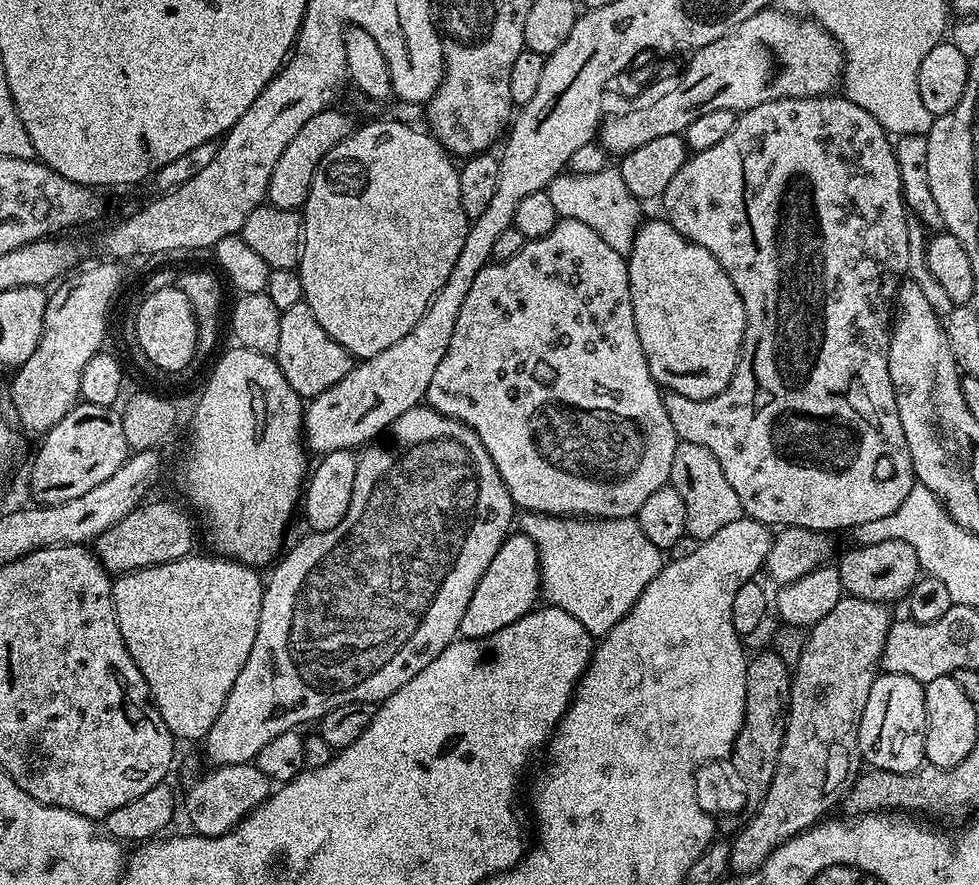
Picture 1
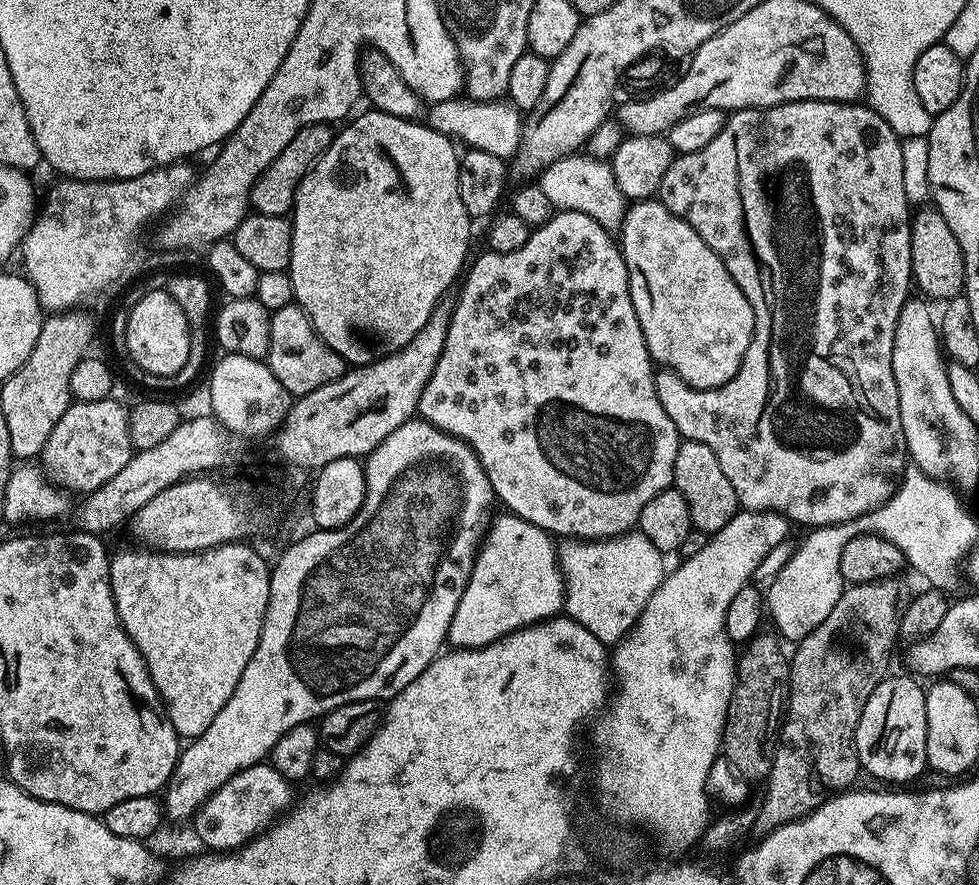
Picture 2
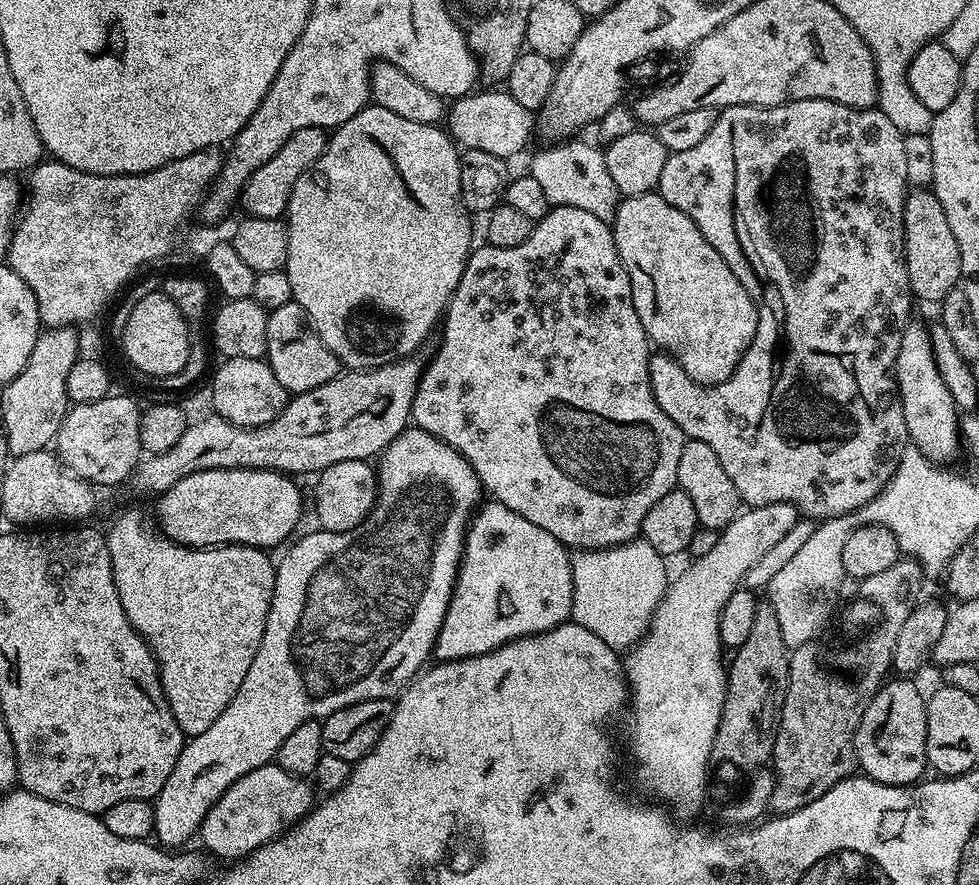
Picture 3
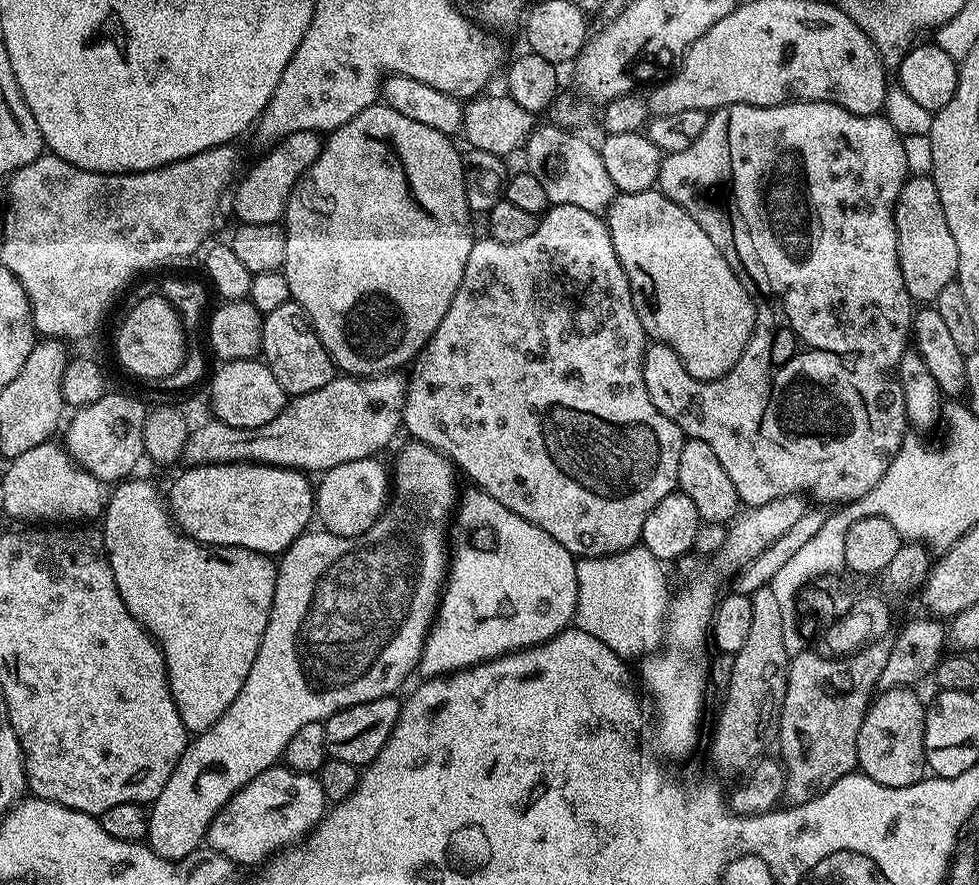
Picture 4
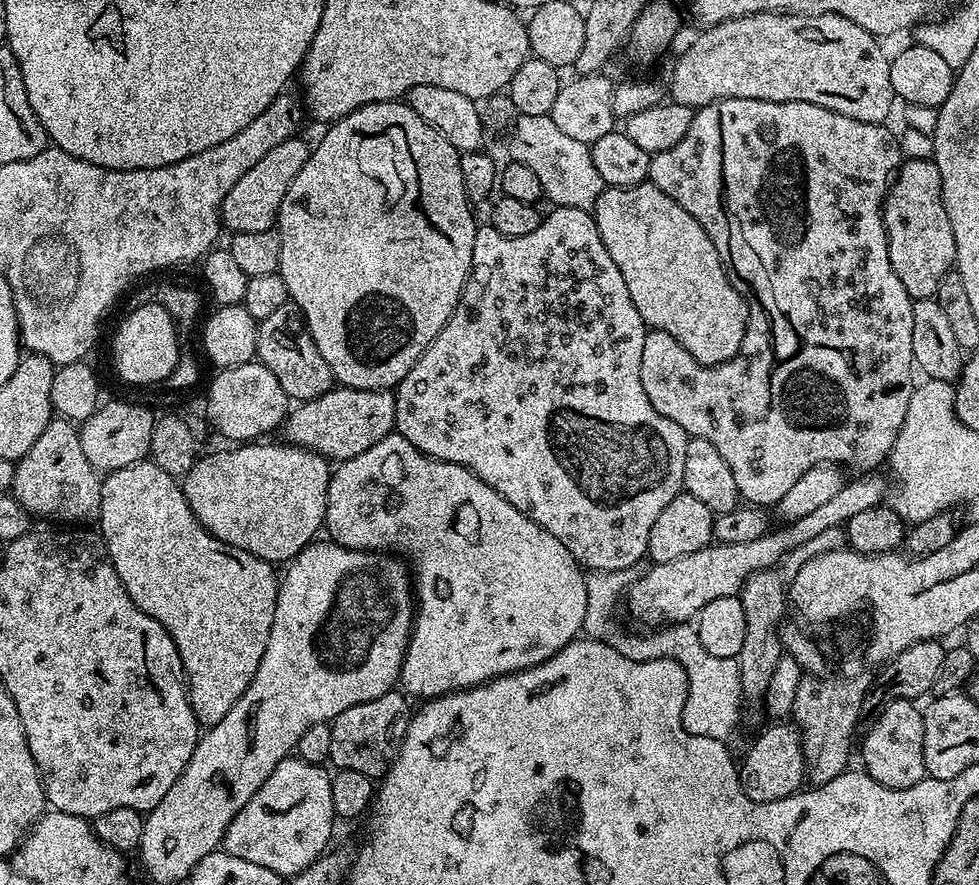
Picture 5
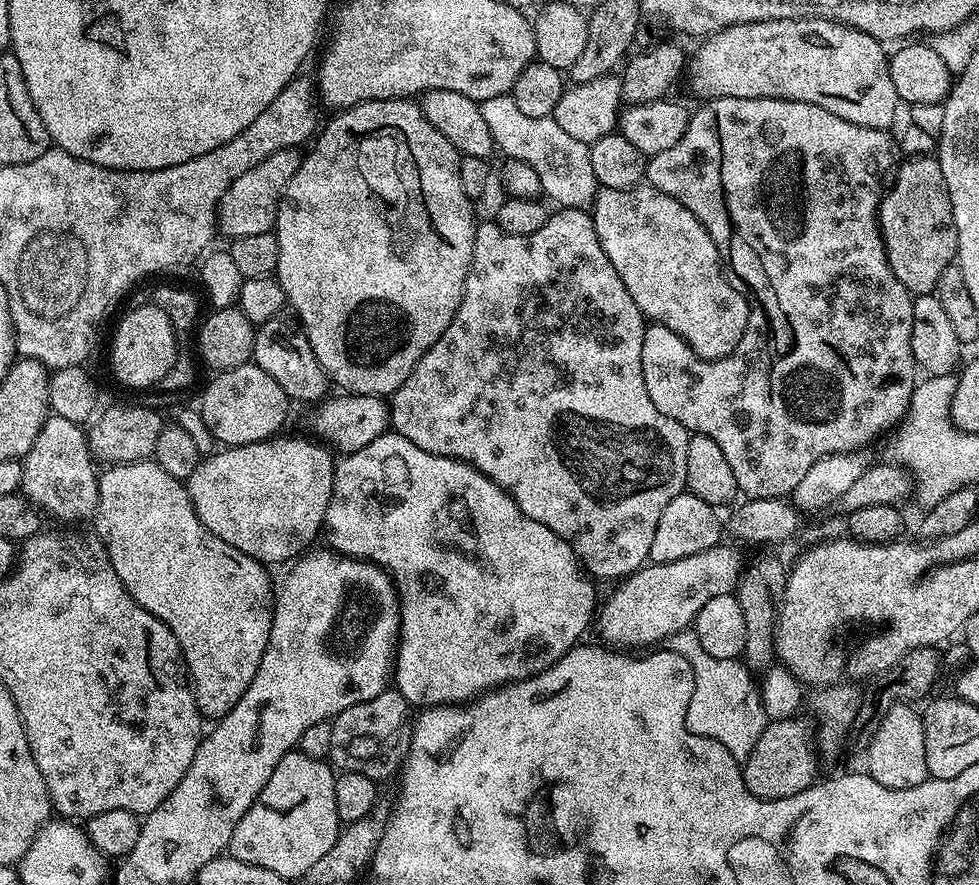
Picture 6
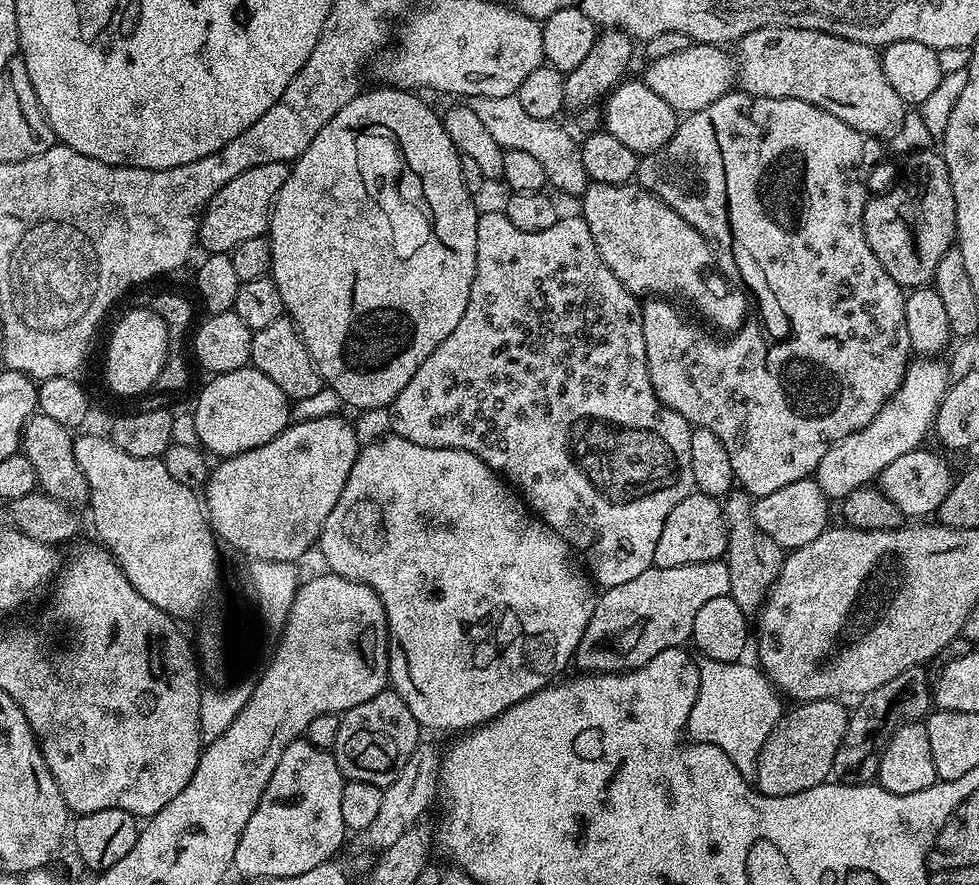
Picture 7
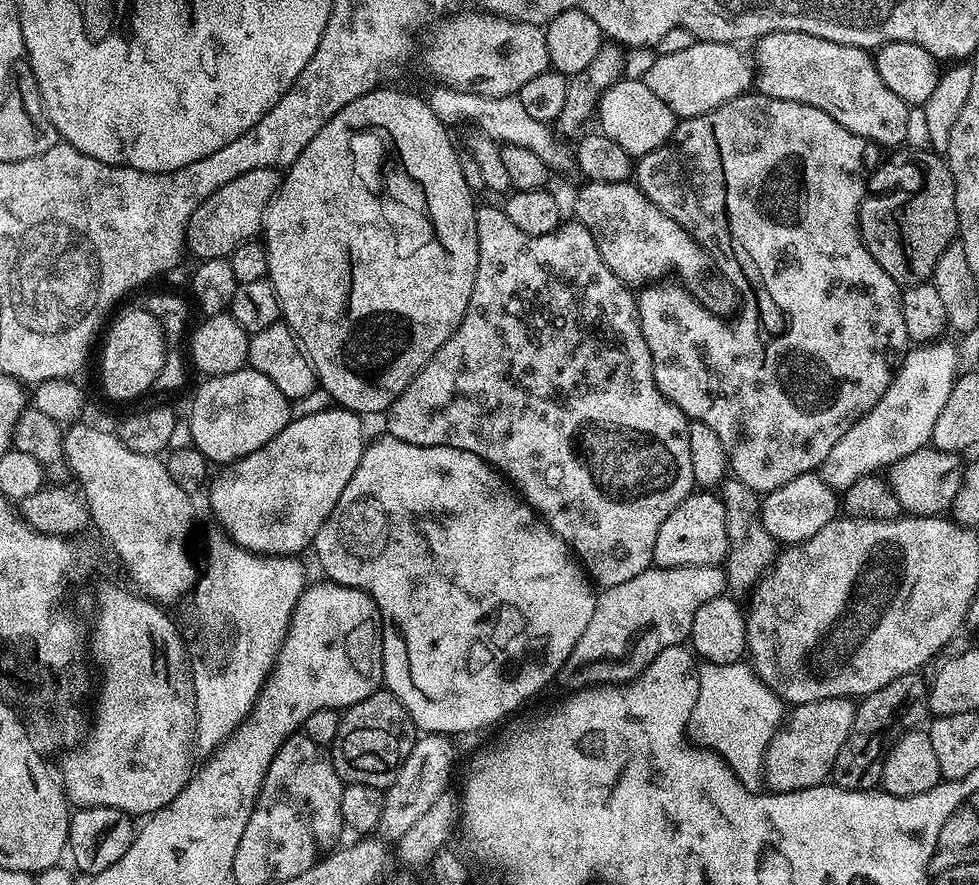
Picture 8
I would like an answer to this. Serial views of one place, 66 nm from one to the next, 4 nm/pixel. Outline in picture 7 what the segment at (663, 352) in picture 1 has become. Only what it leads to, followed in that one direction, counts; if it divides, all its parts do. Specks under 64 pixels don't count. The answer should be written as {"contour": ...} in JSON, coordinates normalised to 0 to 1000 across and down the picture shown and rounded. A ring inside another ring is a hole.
{"contour":[[[602,207],[597,214],[597,220],[591,227],[591,238],[594,241],[597,249],[603,255],[603,264],[607,269],[607,273],[611,278],[611,287],[615,292],[615,296],[619,296],[619,301],[627,310],[627,314],[631,314],[631,319],[635,319],[635,323],[639,323],[639,328],[651,337],[692,337],[696,334],[699,339],[704,339],[711,347],[711,353],[716,357],[716,363],[724,362],[731,371],[736,371],[736,376],[747,377],[756,372],[760,366],[760,360],[764,358],[764,336],[749,318],[745,316],[739,307],[735,306],[730,293],[729,281],[726,276],[720,271],[719,266],[713,260],[709,260],[709,255],[705,255],[705,251],[701,251],[688,237],[684,237],[684,233],[680,233],[667,217],[662,217],[659,212],[651,210],[649,207],[640,208],[611,208]]]}

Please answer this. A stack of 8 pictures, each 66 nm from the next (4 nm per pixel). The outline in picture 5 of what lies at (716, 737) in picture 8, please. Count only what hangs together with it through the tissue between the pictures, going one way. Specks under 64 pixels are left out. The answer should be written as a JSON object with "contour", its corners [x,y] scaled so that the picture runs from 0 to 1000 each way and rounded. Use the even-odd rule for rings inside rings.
{"contour":[[[645,645],[605,646],[600,652],[600,685],[596,718],[614,723],[615,727],[631,734],[631,739],[645,746],[687,745],[693,747],[703,759],[703,784],[698,798],[698,823],[711,833],[745,837],[756,814],[756,800],[758,793],[760,794],[755,747],[729,742],[729,739],[722,738],[710,708],[703,703],[663,713],[666,714],[663,719],[645,719],[641,714],[633,714],[632,707],[625,705],[625,695],[629,692],[629,681],[632,678],[634,681],[647,654]]]}

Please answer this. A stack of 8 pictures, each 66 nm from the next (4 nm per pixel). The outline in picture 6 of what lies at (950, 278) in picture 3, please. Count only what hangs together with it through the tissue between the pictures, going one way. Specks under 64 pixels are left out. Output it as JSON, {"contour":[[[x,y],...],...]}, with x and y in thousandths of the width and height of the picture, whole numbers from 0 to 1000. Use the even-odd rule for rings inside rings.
{"contour":[[[955,175],[930,176],[922,182],[924,185],[914,191],[915,205],[911,214],[902,218],[897,241],[899,254],[899,269],[903,273],[905,292],[909,305],[925,323],[927,329],[936,334],[947,334],[955,331],[956,320],[966,305],[977,294],[977,279],[979,278],[979,260],[974,255],[974,237],[970,233],[970,219],[966,215],[966,201],[962,201],[962,188]]]}

